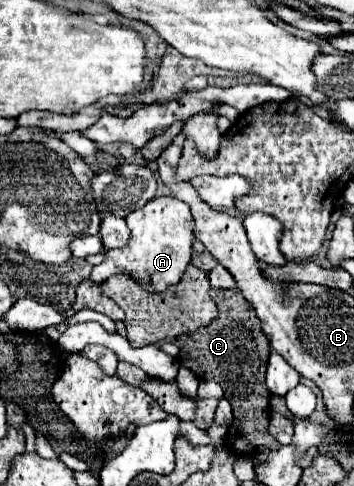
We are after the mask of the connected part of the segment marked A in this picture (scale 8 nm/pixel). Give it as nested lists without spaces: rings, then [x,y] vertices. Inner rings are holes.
[[[156,197],[142,209],[132,211],[126,217],[126,223],[132,231],[130,241],[122,249],[108,249],[104,253],[104,261],[100,265],[94,265],[90,279],[102,283],[110,275],[128,273],[148,291],[164,291],[166,287],[178,283],[192,255],[194,219],[190,207],[174,197]]]

